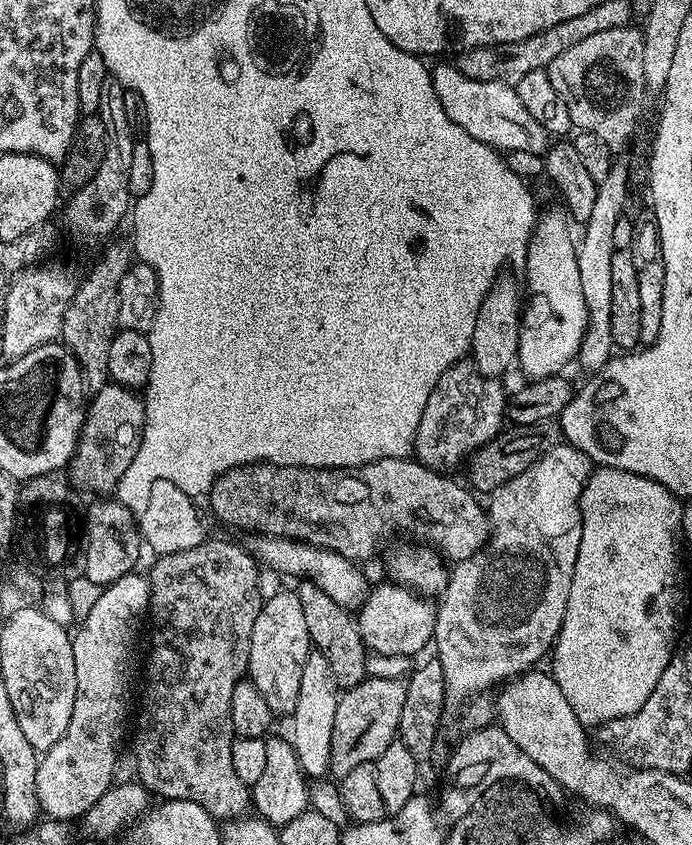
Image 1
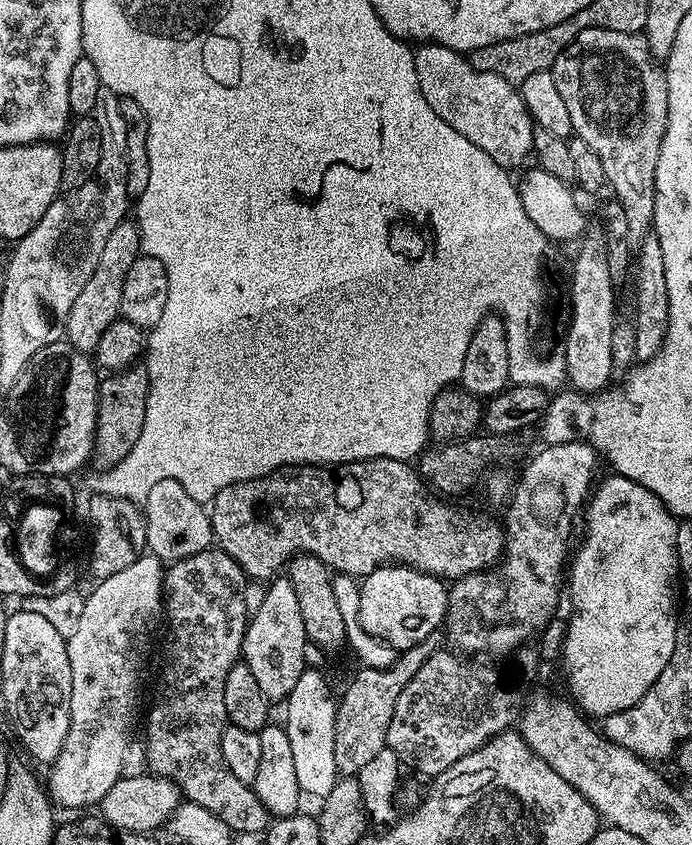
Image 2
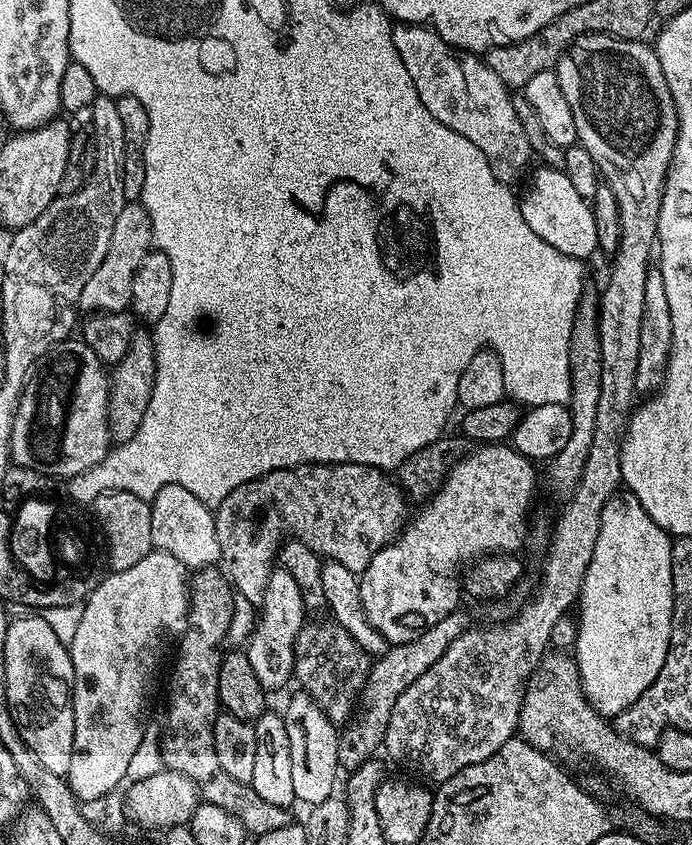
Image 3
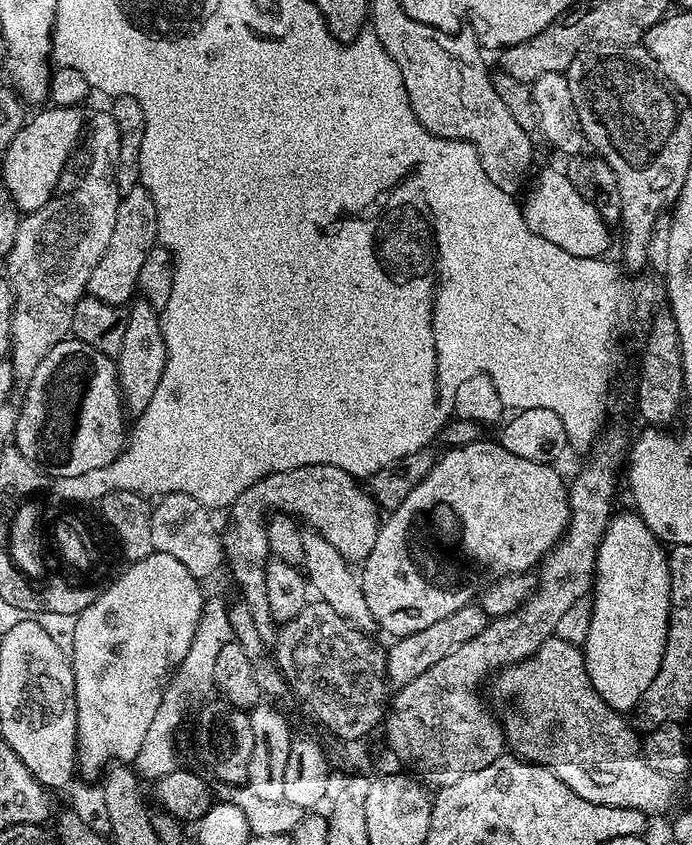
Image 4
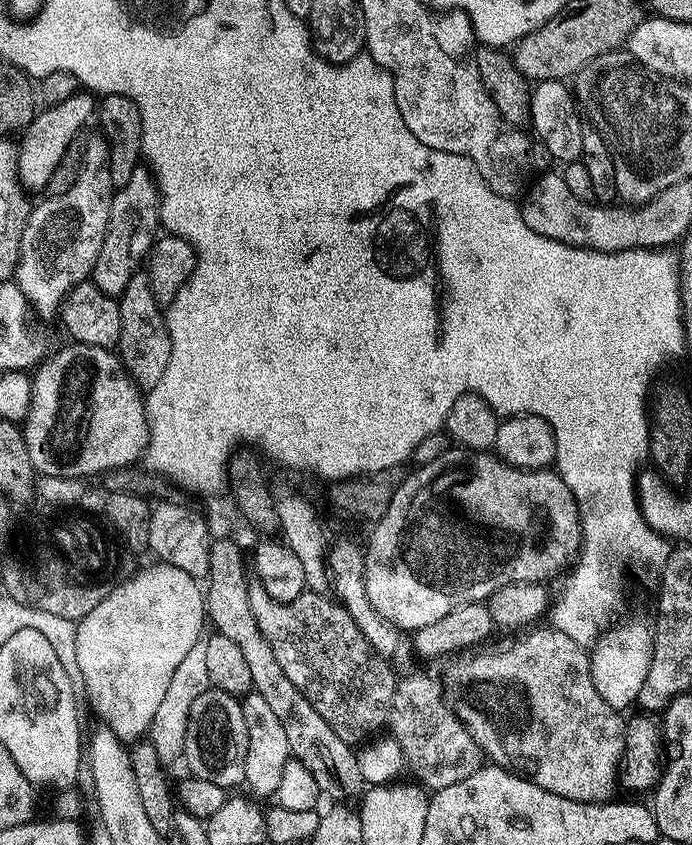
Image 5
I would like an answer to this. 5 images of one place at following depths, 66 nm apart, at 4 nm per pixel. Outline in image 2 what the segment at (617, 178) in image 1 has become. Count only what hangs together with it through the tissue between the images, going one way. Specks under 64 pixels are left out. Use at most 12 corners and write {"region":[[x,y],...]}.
{"region":[[603,227],[572,264],[567,383],[600,394],[614,375],[617,285]]}

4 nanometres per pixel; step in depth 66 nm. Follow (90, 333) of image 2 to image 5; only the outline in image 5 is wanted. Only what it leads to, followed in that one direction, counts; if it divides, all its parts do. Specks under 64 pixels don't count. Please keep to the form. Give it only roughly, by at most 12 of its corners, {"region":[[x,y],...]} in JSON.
{"region":[[141,166],[113,191],[91,283],[121,296],[158,239],[160,191]]}

